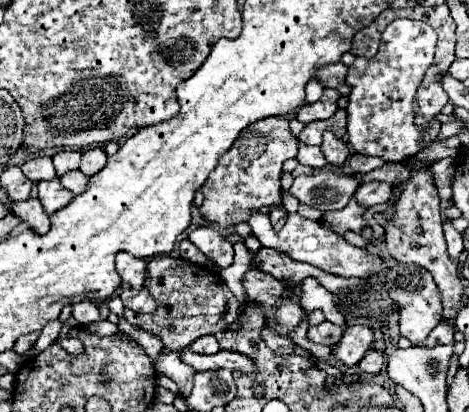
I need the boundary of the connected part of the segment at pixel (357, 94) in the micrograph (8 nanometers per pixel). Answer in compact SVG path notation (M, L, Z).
M394 20L382 34L380 50L372 60L366 58L356 58L354 64L348 70L346 84L352 88L348 94L348 138L352 148L358 154L364 156L380 156L386 162L408 162L412 160L424 146L436 140L436 134L440 130L440 122L432 120L430 128L426 132L418 130L414 126L414 114L412 114L412 102L418 90L418 84L426 72L426 68L434 60L434 48L436 48L436 32L430 28L426 22L418 20Z

